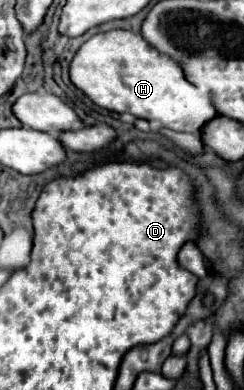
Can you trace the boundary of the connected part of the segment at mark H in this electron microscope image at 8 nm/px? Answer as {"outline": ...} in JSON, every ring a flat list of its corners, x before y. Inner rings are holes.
{"outline":[[114,29,88,39,70,63,70,79,96,105,114,113,132,113,138,119,160,121,162,127,200,133,202,125,218,115,214,95,192,85,182,65,152,47,140,33]]}

